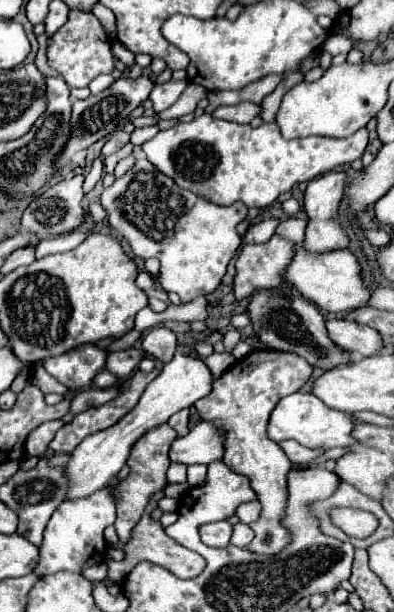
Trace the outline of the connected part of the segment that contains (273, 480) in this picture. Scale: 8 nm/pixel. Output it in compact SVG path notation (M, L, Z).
M252 351L244 359L236 361L220 379L214 381L214 389L204 399L196 401L196 409L204 421L210 421L216 429L224 431L224 463L242 475L250 477L252 489L258 493L262 503L262 515L252 523L256 533L254 541L248 545L250 551L272 555L282 551L288 543L288 531L282 527L280 519L284 517L286 507L286 475L292 469L292 463L286 459L278 443L268 439L266 427L270 413L278 399L300 391L312 375L312 367L296 353L284 351Z

